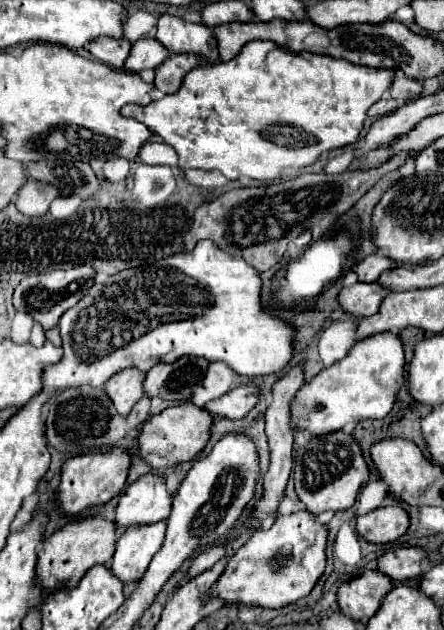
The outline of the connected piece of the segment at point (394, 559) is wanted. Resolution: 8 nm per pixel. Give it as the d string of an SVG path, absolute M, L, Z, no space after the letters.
M402 547L390 551L378 559L378 569L386 573L392 581L416 579L422 573L422 561L426 559L426 551L422 547Z

